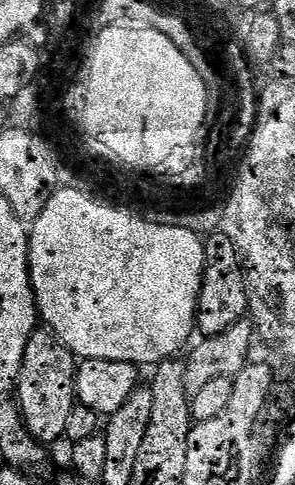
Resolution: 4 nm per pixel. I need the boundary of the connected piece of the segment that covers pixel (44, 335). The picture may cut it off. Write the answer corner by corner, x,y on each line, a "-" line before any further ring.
38,328
26,344
26,356
18,383
18,405
26,428
41,444
56,442
65,437
67,420
78,405
76,400
76,367
78,359
56,339
47,328

